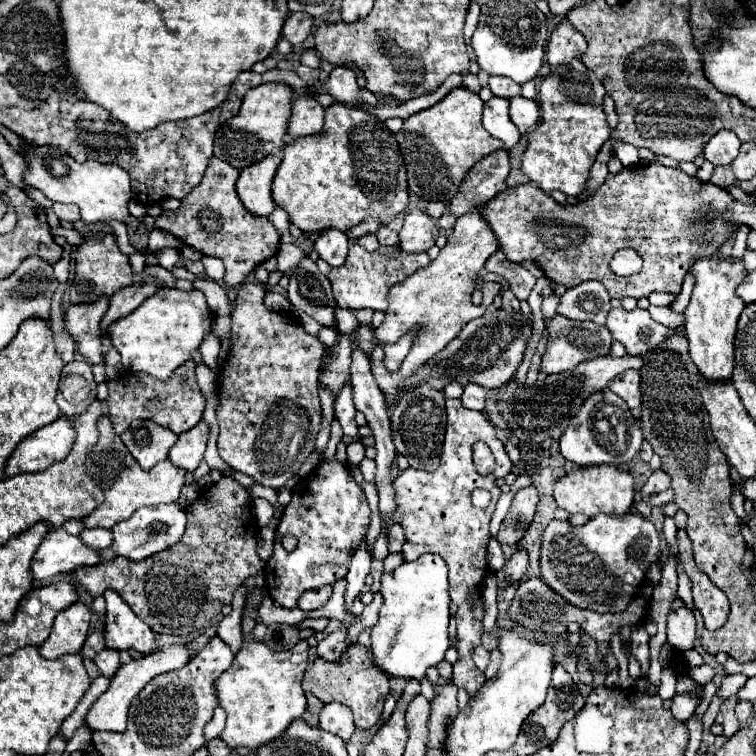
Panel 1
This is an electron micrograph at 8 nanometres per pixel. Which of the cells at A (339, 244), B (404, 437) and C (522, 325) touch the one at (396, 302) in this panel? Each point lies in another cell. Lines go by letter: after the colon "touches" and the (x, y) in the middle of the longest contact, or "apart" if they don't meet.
A: apart
B: touches (396, 401)
C: touches (438, 351)

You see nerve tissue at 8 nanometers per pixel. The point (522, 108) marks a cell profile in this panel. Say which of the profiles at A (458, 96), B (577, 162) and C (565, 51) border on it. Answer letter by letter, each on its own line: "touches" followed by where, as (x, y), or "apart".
A: apart
B: touches (538, 118)
C: apart

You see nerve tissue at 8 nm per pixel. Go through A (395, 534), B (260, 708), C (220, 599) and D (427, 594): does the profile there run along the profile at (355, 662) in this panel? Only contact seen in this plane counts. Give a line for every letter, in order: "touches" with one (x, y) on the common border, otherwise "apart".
A: apart
B: touches (303, 678)
C: apart
D: touches (375, 666)

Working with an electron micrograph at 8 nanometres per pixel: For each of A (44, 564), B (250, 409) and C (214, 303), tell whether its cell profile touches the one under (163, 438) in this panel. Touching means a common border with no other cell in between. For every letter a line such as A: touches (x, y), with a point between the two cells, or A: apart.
A: apart
B: apart
C: apart

